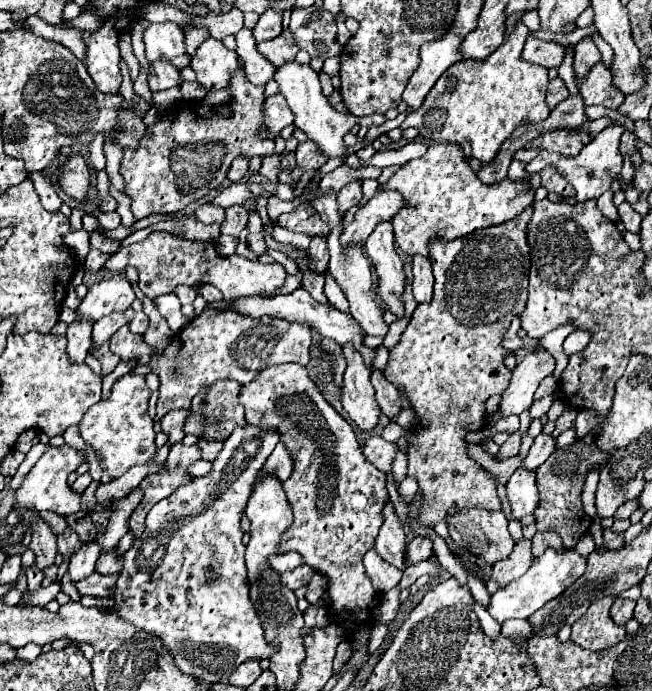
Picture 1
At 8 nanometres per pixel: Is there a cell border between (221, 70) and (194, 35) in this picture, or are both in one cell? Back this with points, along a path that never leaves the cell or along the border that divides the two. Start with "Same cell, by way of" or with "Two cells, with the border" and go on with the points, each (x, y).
Two cells, with the border (191, 59), (194, 58), (194, 53), (196, 53), (197, 48), (199, 48), (199, 46), (205, 40), (207, 40), (207, 38), (210, 37)

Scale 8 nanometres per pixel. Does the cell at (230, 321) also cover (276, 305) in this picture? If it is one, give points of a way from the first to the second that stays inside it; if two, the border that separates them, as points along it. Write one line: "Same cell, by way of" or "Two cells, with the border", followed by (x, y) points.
Two cells, with the border (233, 310), (247, 316), (261, 317), (267, 315), (284, 318), (291, 322), (309, 324), (312, 327)

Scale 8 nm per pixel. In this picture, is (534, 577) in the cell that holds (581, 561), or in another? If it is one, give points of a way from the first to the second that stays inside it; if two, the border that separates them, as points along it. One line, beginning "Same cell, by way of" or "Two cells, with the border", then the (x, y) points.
Same cell, by way of (561, 570)

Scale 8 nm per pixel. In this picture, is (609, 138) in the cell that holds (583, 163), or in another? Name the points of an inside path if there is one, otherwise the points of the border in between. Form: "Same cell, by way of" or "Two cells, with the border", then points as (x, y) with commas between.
Same cell, by way of (595, 152)

